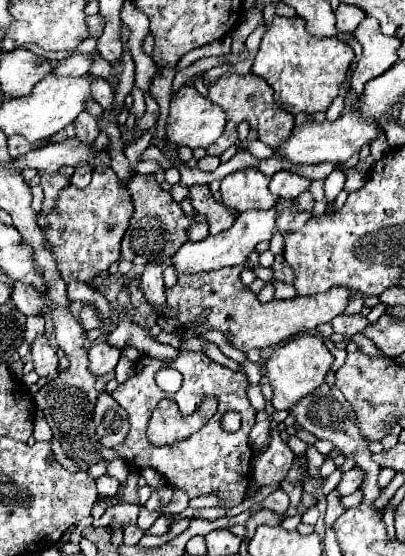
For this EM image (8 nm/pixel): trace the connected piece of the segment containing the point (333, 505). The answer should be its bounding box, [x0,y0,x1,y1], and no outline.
[324,491,346,527]

